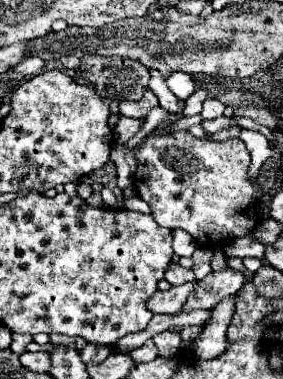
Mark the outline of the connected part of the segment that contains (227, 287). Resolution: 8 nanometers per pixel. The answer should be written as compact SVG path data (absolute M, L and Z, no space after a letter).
M234 269L212 271L198 283L198 289L188 297L182 311L212 310L224 297L234 295L244 285L244 275Z

